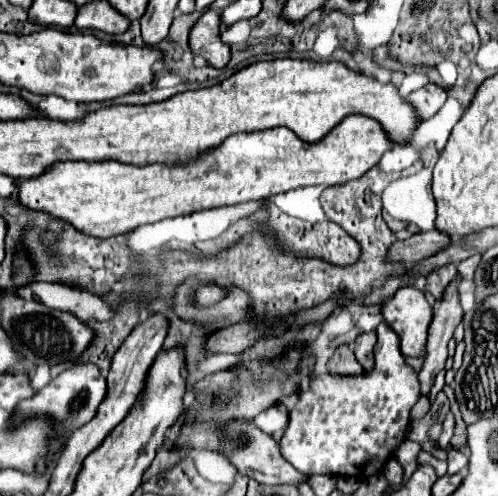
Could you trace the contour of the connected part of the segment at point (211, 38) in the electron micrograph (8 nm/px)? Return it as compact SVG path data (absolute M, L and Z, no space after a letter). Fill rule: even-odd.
M207 10L191 30L191 50L203 56L213 68L225 68L231 60L231 46L221 42L221 14Z

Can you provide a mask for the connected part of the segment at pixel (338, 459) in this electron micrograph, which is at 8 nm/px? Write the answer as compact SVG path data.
M387 322L377 326L377 344L375 344L375 370L363 376L331 376L321 374L313 376L309 390L301 390L297 406L291 410L289 426L281 438L281 452L299 472L329 474L329 476L373 476L379 472L393 450L405 440L409 426L409 412L419 400L419 380L417 374L405 364L405 356L399 350L399 336L389 328Z

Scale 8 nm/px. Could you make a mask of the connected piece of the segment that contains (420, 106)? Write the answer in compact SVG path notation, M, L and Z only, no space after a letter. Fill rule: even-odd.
M427 84L419 90L415 90L413 94L409 94L407 100L411 100L411 104L415 104L415 110L419 112L419 118L425 120L425 118L435 116L435 112L441 110L441 106L447 100L447 92L439 84Z

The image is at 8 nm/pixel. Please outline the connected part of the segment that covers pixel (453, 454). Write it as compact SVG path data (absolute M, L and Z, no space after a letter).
M449 450L449 474L457 474L457 472L463 472L467 468L469 460L465 454L457 452L457 450Z

